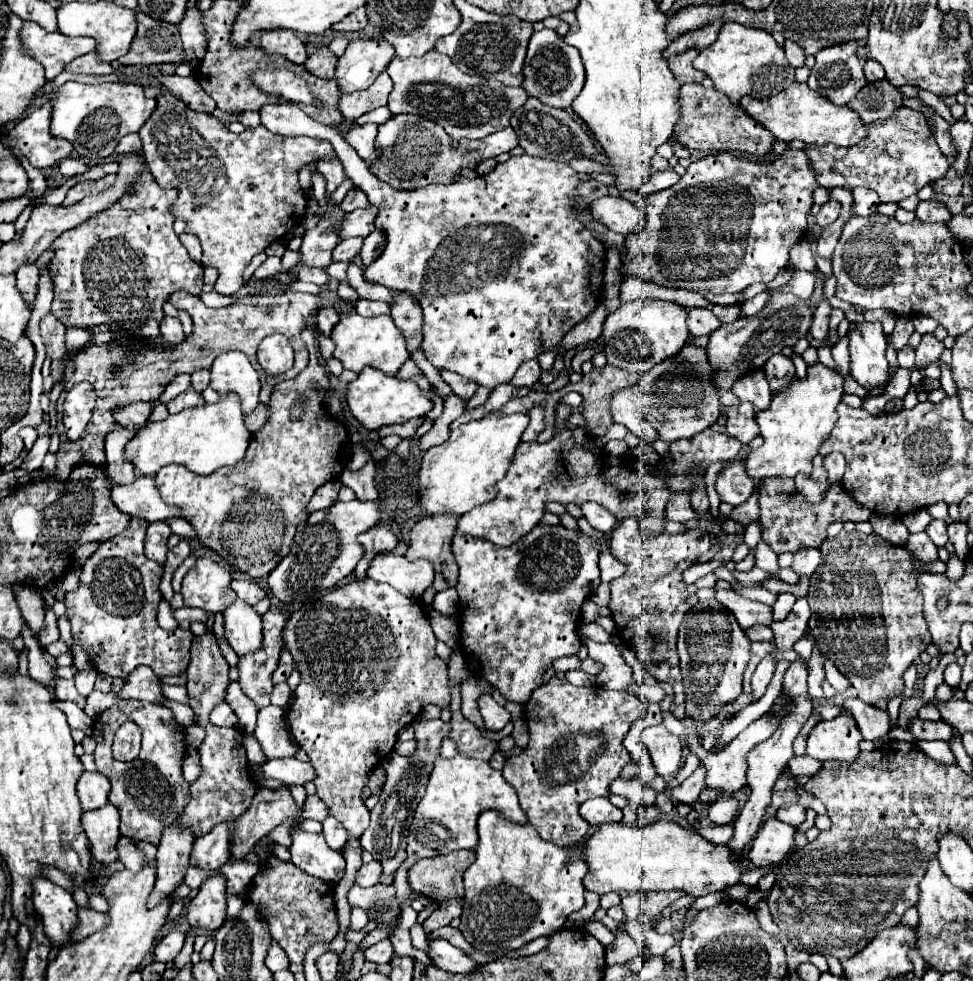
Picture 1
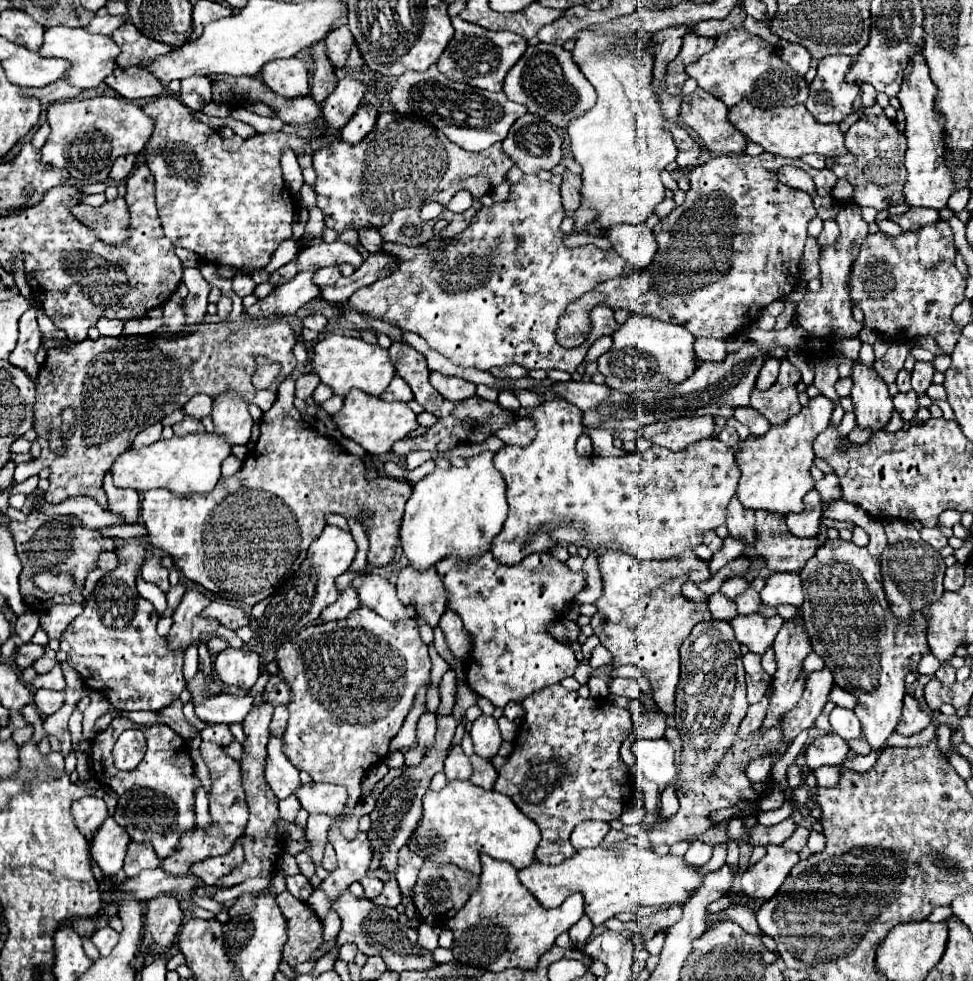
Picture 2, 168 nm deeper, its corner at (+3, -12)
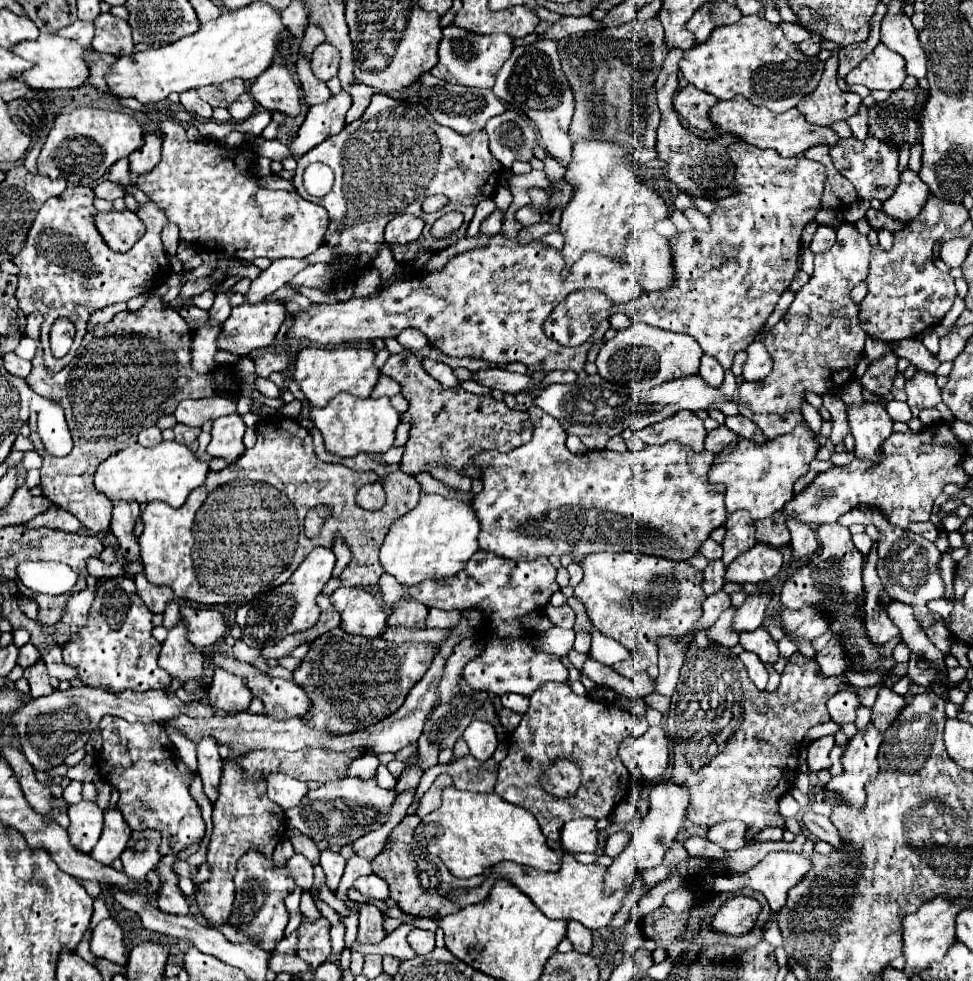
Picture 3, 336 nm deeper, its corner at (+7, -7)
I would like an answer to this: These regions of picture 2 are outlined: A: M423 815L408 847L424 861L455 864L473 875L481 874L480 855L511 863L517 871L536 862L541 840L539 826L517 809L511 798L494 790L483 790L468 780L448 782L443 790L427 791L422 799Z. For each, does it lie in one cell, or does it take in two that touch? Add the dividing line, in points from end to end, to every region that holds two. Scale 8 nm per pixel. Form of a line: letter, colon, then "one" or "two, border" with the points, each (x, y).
A: one

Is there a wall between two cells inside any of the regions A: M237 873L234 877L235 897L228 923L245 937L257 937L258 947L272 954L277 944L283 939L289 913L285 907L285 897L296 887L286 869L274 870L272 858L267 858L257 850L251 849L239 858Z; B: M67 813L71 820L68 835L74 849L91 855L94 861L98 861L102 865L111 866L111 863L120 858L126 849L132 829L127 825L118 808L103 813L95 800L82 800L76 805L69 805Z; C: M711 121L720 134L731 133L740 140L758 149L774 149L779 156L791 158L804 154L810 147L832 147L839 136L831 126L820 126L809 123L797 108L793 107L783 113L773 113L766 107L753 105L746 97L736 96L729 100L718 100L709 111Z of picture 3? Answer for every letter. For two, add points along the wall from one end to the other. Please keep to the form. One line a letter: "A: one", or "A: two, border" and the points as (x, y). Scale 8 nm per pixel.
A: one
B: two, border (104, 813), (99, 838), (89, 853)
C: one

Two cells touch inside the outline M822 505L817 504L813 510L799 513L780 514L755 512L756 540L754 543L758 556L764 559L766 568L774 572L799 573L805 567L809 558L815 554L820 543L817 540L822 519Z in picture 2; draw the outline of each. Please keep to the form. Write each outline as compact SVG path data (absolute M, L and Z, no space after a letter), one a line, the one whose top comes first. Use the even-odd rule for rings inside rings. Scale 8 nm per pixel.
M817 504L813 510L805 510L799 513L786 514L787 529L796 538L817 539L820 532L822 519L822 505Z
M755 512L755 528L755 550L766 568L774 572L799 573L820 546L817 539L791 535L786 517L780 514Z

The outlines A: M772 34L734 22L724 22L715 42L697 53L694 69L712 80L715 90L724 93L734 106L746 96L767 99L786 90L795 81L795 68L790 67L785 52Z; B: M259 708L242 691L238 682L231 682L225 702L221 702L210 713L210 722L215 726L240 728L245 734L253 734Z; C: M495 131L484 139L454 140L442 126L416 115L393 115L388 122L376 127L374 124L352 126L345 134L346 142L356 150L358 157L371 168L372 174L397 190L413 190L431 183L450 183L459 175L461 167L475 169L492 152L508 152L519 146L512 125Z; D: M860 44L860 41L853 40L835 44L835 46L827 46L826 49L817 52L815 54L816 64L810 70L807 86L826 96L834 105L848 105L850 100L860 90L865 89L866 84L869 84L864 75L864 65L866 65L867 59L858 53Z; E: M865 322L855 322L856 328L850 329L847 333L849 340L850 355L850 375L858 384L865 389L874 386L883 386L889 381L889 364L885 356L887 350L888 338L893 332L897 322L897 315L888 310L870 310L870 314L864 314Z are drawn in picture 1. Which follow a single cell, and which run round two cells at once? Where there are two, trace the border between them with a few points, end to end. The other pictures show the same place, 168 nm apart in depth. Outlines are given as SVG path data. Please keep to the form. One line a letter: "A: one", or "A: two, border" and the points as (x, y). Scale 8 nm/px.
A: one
B: two, border (225, 701), (237, 718), (240, 727)
C: two, border (377, 127), (374, 143), (379, 153), (371, 168)
D: one
E: two, border (866, 321), (877, 321), (887, 338)

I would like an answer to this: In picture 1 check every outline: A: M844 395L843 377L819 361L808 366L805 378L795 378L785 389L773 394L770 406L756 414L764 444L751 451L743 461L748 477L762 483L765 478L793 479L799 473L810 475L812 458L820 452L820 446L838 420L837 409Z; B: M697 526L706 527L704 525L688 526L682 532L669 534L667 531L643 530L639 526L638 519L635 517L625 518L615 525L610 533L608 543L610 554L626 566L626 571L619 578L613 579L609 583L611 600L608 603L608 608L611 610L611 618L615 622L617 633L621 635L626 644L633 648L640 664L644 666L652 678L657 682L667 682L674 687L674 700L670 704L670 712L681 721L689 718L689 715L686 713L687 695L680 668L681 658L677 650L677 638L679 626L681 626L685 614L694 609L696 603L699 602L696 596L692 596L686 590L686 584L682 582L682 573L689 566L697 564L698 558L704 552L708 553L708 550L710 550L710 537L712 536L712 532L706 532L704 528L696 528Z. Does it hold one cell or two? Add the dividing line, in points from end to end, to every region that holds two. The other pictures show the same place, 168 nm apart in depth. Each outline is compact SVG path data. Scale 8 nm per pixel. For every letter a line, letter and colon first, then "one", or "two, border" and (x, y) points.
A: one
B: one

